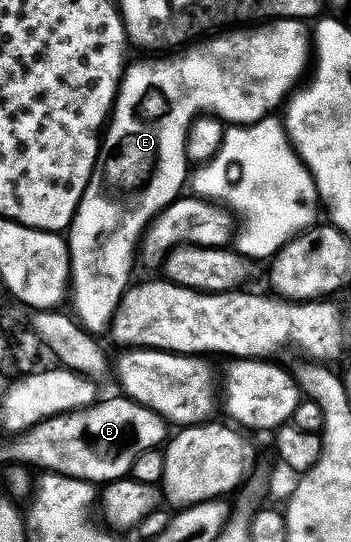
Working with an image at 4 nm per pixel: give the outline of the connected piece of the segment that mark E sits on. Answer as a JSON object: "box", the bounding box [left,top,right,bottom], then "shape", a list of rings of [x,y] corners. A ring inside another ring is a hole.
{"box":[86,20,312,248],"shape":[[[274,20],[266,25],[270,26],[234,28],[209,40],[199,41],[173,56],[159,57],[162,58],[159,62],[154,59],[157,57],[147,57],[150,58],[147,62],[138,62],[135,66],[133,63],[125,71],[118,90],[118,101],[100,143],[98,164],[94,167],[95,181],[86,190],[90,194],[106,194],[108,201],[102,202],[102,207],[126,213],[126,227],[122,230],[123,247],[130,248],[138,233],[140,238],[144,228],[183,197],[185,190],[182,189],[188,186],[186,137],[199,116],[213,116],[226,124],[252,126],[263,118],[271,117],[274,109],[282,101],[283,105],[299,85],[297,82],[301,80],[306,65],[312,62],[312,34],[307,23],[302,20]]]}

